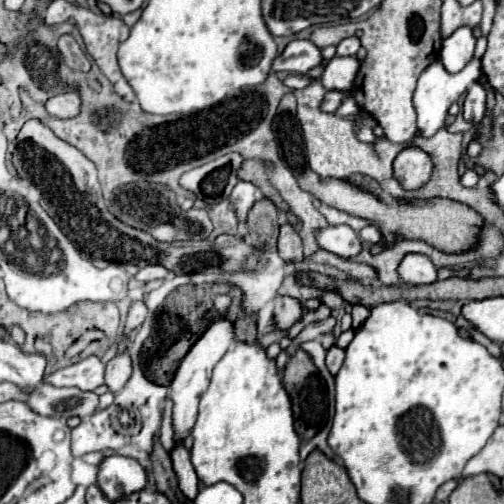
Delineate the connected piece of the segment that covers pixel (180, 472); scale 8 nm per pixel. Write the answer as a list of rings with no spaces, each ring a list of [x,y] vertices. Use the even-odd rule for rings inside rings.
[[[176,441],[176,447],[172,449],[170,453],[172,457],[172,465],[174,465],[174,471],[178,475],[178,483],[180,483],[180,491],[188,497],[188,499],[194,499],[194,495],[198,495],[198,479],[196,479],[196,473],[194,473],[194,467],[190,463],[190,453],[188,449]]]

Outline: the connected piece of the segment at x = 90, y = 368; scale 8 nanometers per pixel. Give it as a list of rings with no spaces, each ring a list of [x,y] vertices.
[[[92,355],[70,367],[58,369],[52,375],[46,375],[44,381],[54,387],[78,387],[82,391],[94,391],[104,383],[104,363],[100,357]]]

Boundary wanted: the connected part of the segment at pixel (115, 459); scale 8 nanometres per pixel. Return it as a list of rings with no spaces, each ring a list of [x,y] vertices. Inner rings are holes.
[[[112,455],[100,463],[98,487],[110,501],[126,499],[132,493],[146,489],[148,471],[132,457]]]

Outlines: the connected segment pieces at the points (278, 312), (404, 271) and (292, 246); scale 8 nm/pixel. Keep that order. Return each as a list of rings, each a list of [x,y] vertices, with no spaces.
[[[278,297],[274,317],[276,317],[276,323],[280,329],[290,329],[302,317],[300,301],[292,299],[292,297]]]
[[[406,255],[398,267],[398,273],[406,285],[430,285],[436,283],[436,269],[424,255]]]
[[[290,223],[280,225],[278,253],[282,259],[302,259],[302,239]]]

